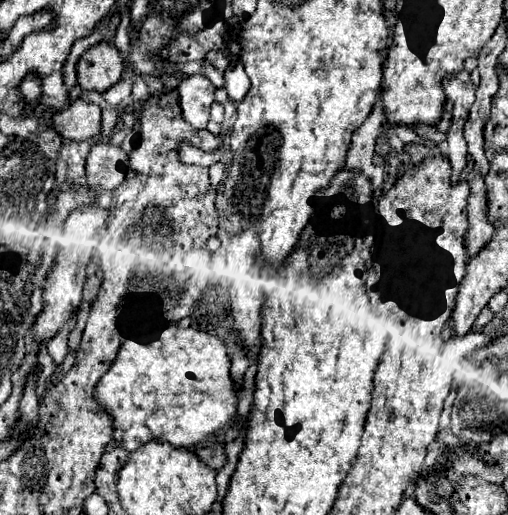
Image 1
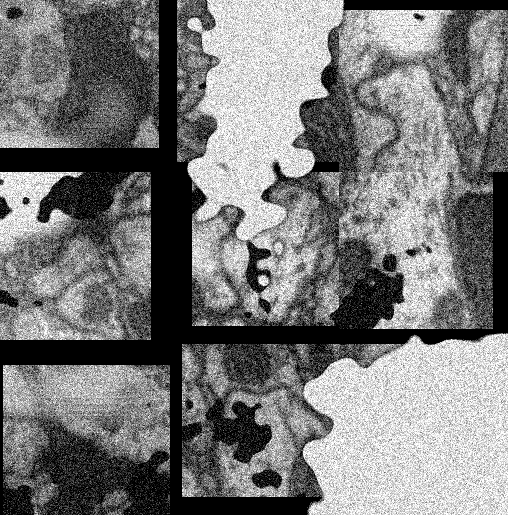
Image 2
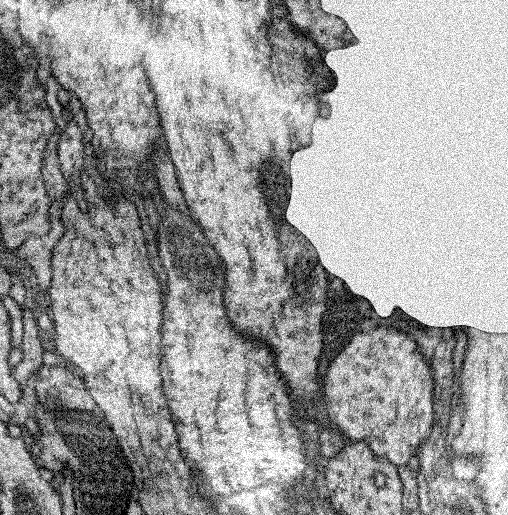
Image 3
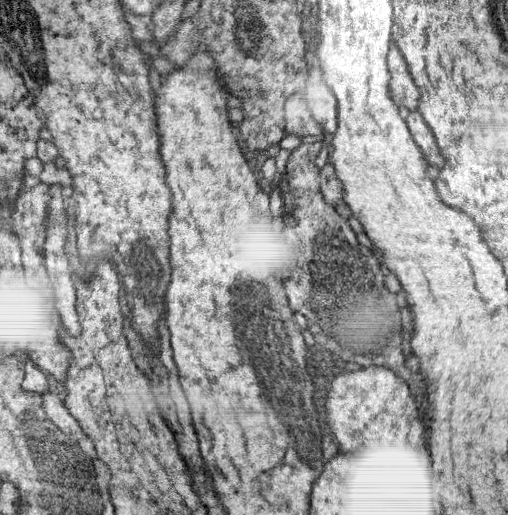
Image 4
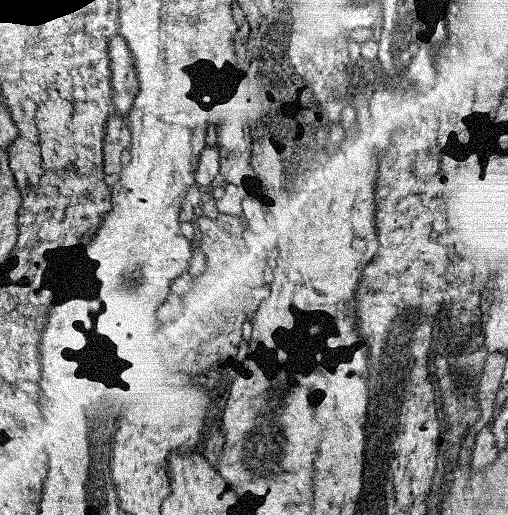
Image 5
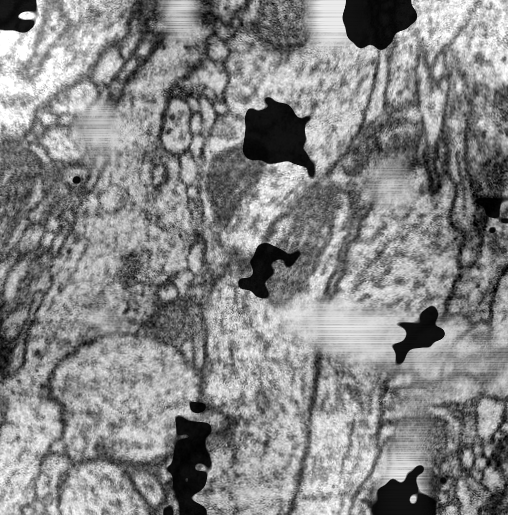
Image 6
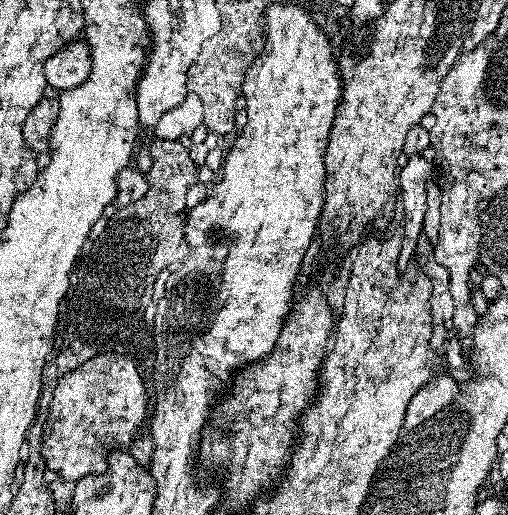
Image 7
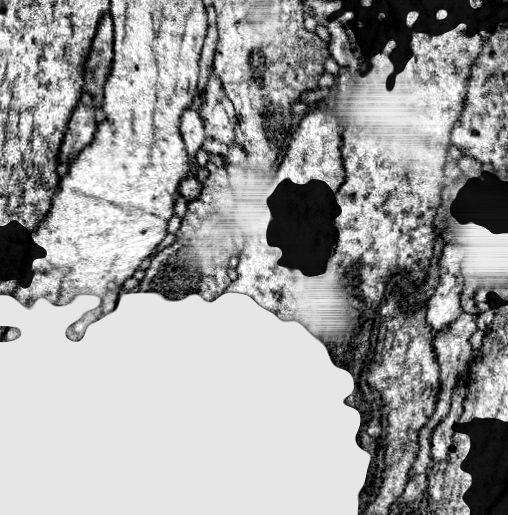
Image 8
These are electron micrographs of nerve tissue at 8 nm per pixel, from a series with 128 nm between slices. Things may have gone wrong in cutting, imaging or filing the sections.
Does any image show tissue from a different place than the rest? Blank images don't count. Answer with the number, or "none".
2

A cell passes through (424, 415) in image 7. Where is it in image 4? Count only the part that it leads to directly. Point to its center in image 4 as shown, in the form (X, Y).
(53, 406)

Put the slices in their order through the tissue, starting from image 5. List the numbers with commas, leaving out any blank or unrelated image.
5, 8, 4, 7, 3, 1, 6

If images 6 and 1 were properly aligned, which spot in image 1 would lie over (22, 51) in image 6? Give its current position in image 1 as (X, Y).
(47, 36)

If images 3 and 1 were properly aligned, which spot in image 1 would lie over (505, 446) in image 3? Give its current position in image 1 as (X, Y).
(5, 427)

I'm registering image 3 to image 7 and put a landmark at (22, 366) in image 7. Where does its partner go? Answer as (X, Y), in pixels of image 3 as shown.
(476, 341)

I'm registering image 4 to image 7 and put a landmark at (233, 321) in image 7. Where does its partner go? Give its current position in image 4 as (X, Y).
(210, 319)

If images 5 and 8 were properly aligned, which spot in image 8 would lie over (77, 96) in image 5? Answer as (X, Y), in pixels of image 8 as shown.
(64, 53)

